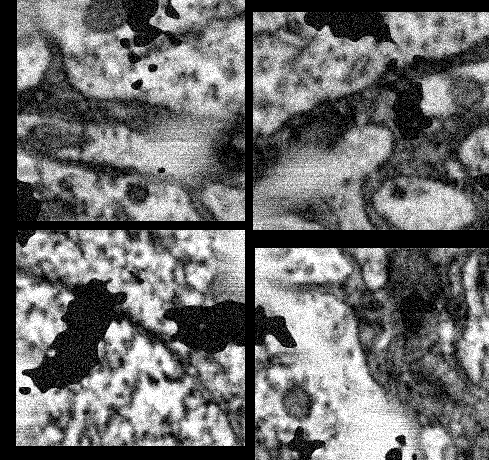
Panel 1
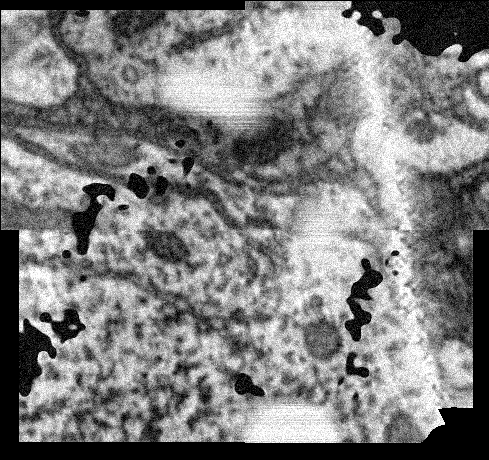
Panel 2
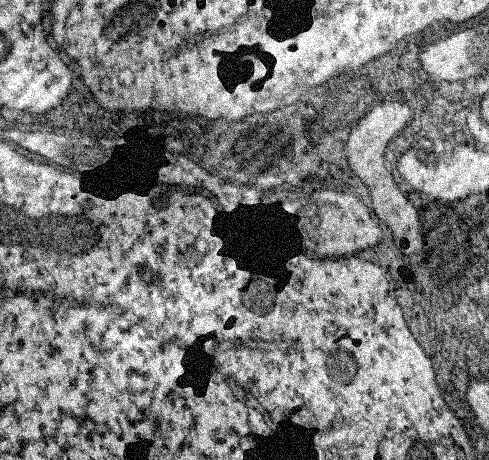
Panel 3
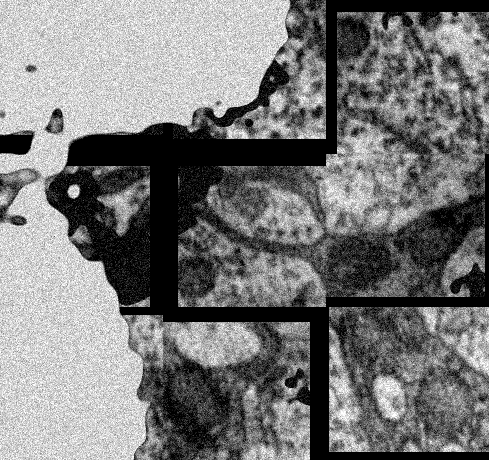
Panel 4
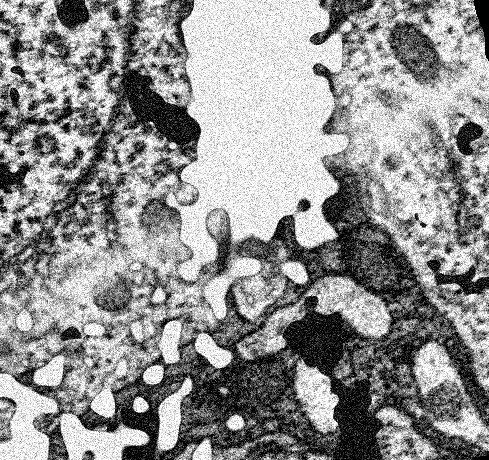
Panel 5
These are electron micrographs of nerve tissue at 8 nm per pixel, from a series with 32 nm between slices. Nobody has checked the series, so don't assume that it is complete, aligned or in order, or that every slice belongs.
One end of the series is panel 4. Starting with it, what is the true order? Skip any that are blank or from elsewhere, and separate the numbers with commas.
4, 1, 5, 3, 2

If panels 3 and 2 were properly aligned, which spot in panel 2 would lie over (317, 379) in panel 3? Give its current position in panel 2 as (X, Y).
(298, 354)

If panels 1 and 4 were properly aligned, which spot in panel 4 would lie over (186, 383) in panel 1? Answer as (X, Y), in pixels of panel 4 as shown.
(304, 35)

